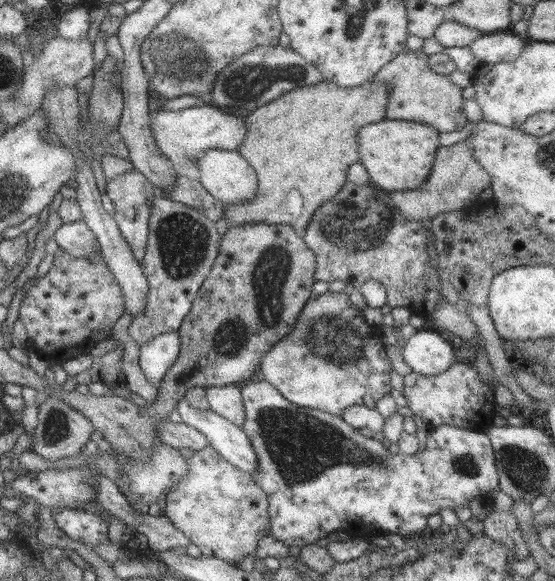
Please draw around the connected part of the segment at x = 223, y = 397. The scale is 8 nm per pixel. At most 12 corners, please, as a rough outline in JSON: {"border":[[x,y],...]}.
{"border":[[238,384],[209,385],[209,409],[243,426],[244,406]]}

